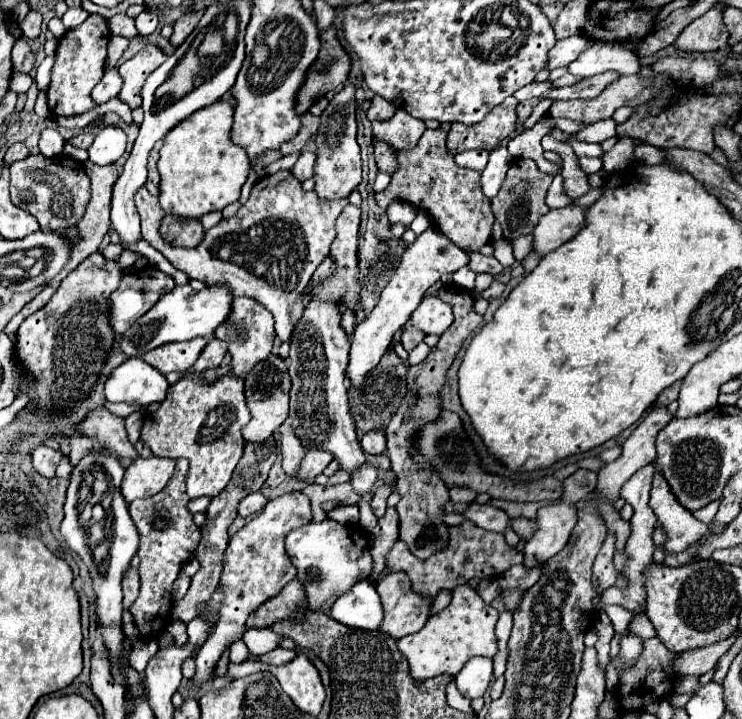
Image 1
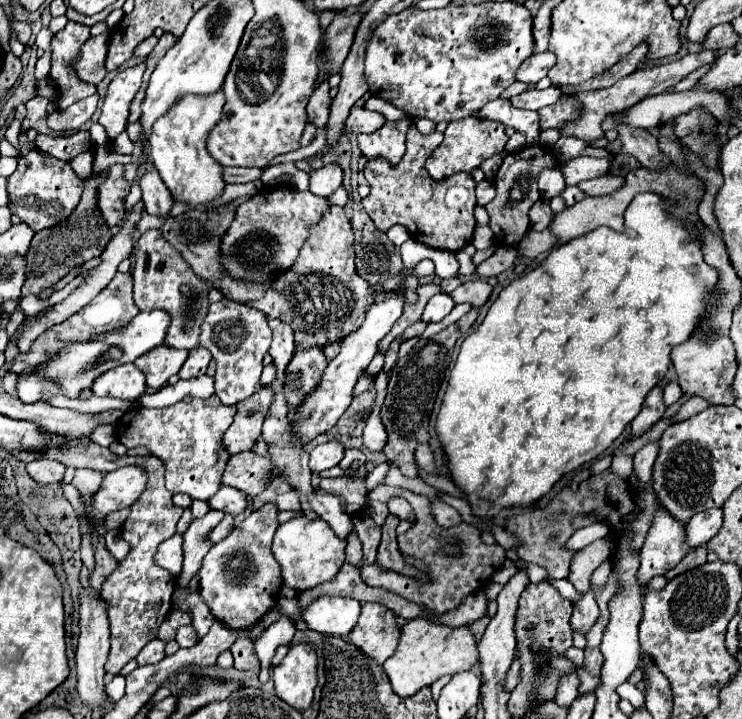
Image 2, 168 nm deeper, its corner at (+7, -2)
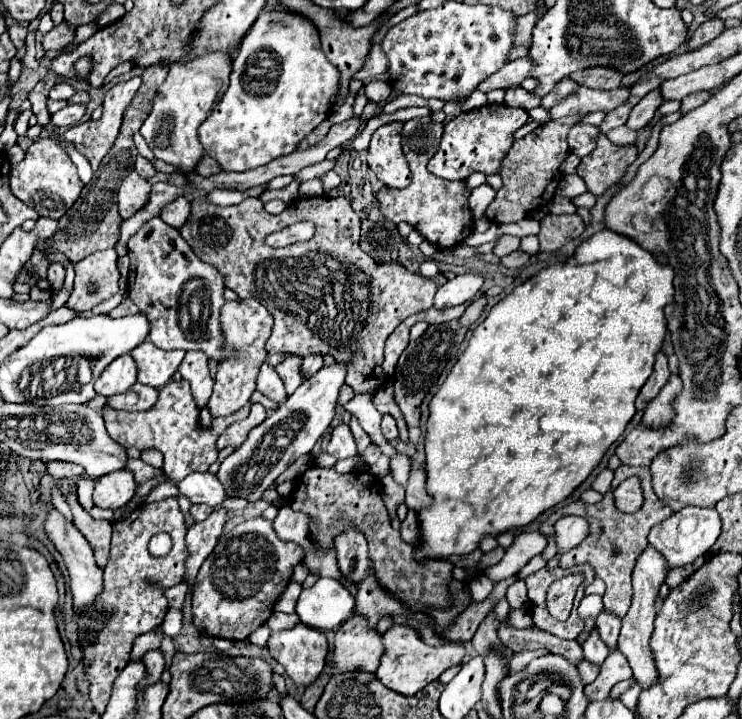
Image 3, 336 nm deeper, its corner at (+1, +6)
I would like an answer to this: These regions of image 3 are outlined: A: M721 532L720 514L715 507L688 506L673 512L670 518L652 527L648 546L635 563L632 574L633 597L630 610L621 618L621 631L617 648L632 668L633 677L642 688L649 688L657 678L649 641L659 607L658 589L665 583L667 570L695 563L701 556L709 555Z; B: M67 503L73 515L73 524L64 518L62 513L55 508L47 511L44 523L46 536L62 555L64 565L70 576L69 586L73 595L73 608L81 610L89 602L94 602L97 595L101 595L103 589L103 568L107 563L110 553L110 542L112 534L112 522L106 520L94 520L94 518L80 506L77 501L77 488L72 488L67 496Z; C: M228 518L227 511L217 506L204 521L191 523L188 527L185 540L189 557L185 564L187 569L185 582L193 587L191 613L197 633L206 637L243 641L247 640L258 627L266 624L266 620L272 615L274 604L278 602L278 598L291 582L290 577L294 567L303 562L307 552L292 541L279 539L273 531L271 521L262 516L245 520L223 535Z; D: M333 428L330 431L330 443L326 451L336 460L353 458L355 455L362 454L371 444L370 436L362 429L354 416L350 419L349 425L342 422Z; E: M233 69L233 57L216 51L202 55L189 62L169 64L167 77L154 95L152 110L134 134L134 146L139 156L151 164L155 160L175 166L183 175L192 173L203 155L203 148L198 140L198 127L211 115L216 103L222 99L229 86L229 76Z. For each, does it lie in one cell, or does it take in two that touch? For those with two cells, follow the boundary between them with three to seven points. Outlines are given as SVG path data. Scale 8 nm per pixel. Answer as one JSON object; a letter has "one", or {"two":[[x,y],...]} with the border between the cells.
{"A":{"two":[[648,546],[651,546],[662,557],[667,569]]},"B":{"two":[[72,524],[85,538],[95,562],[102,568]]},"C":{"two":[[221,533],[211,553],[201,563],[193,586]]},"D":{"two":[[349,425],[353,439],[358,453]]},"E":{"two":[[139,131],[139,134],[153,152],[155,159]]}}

